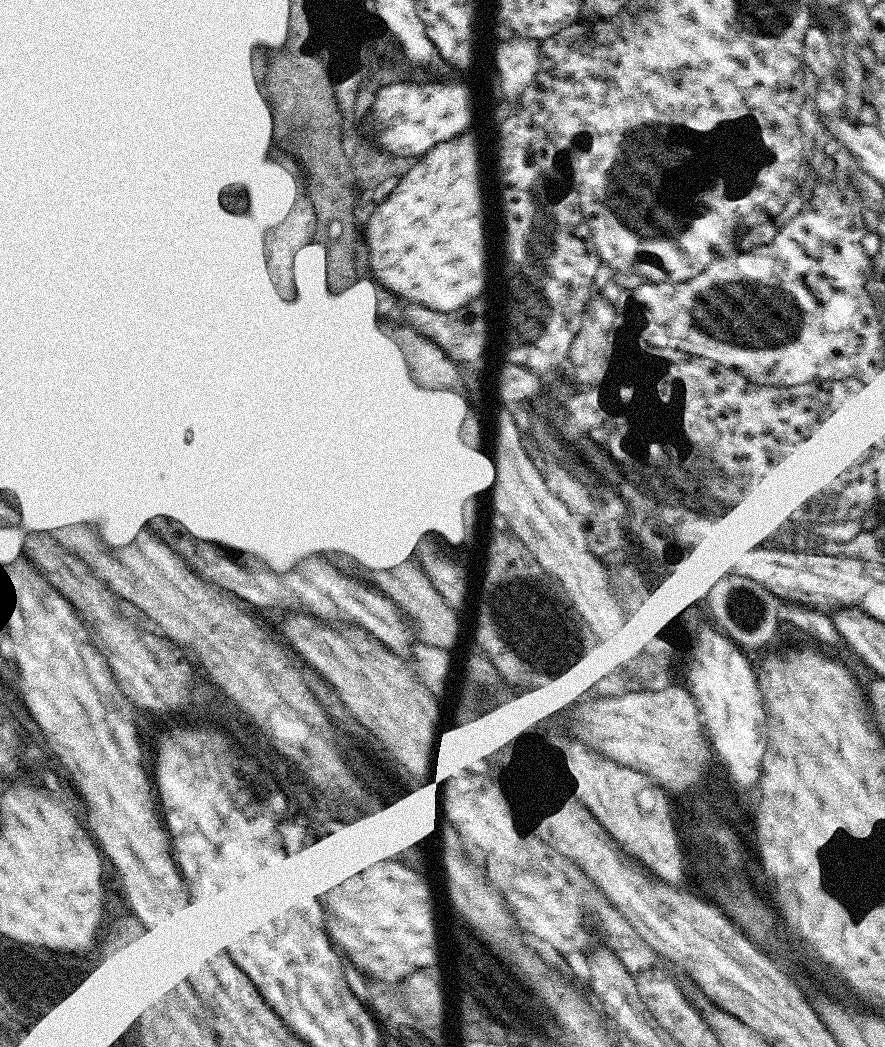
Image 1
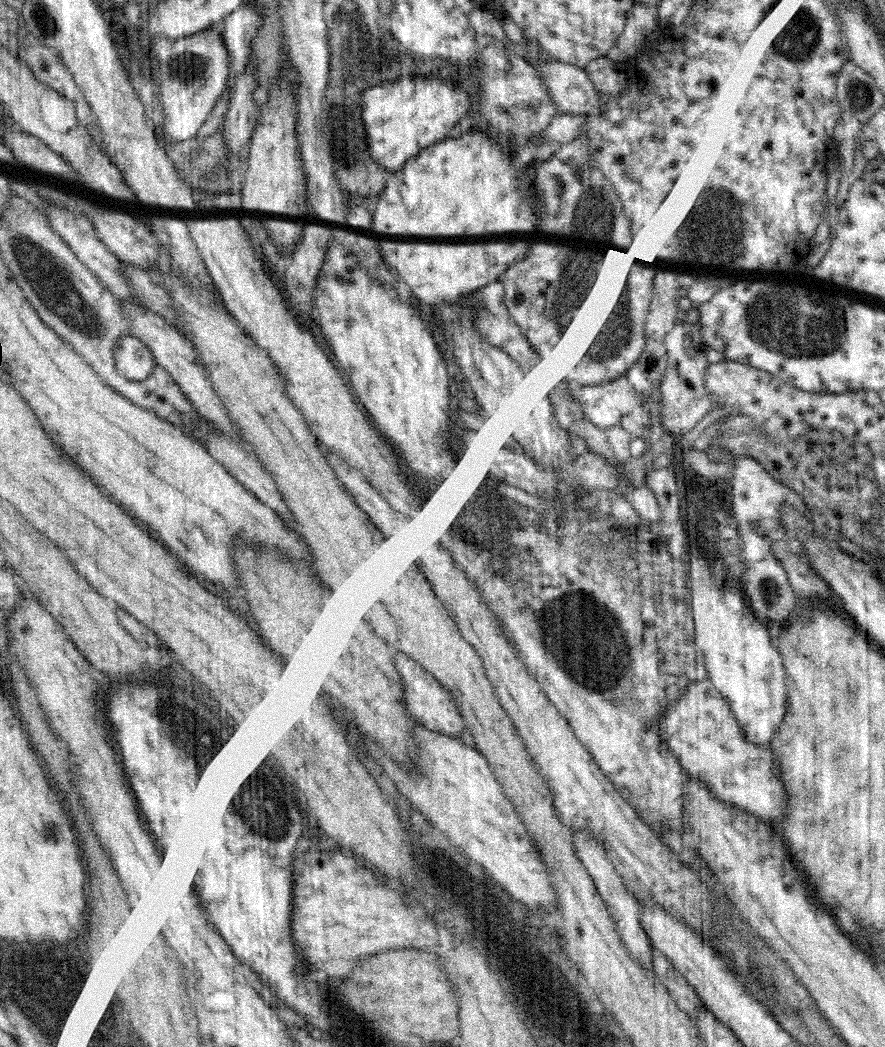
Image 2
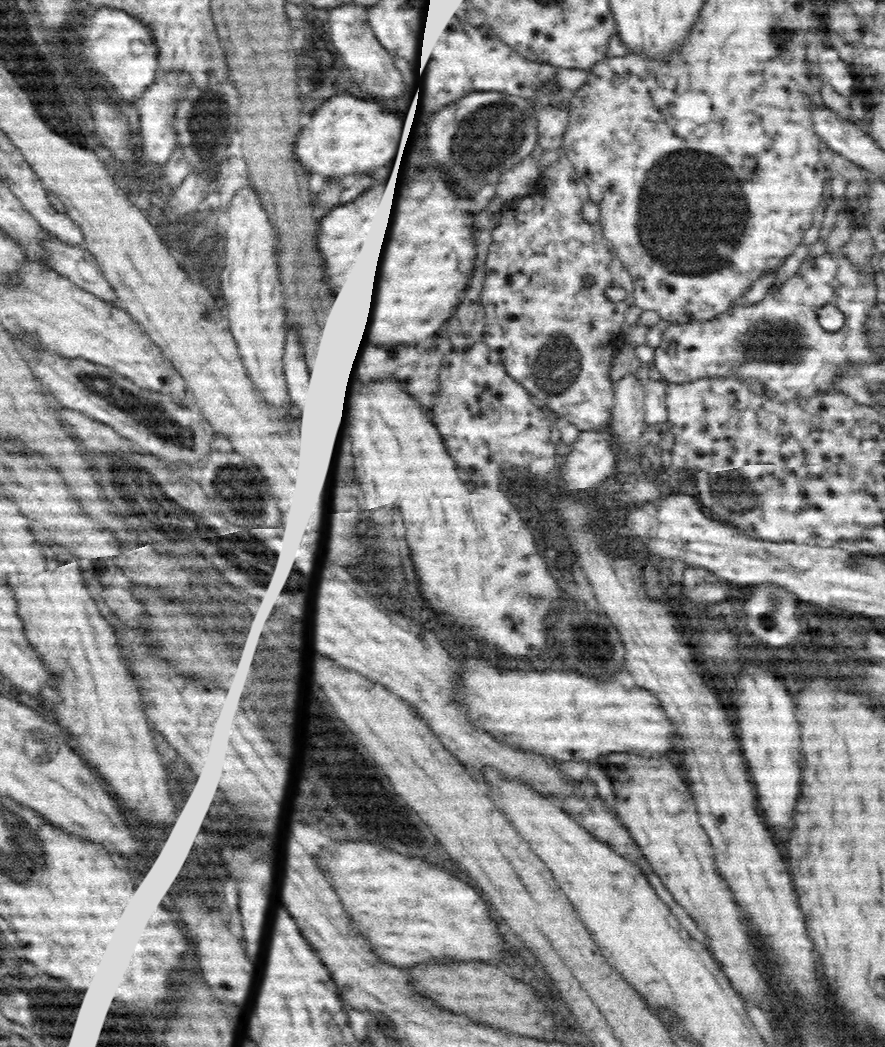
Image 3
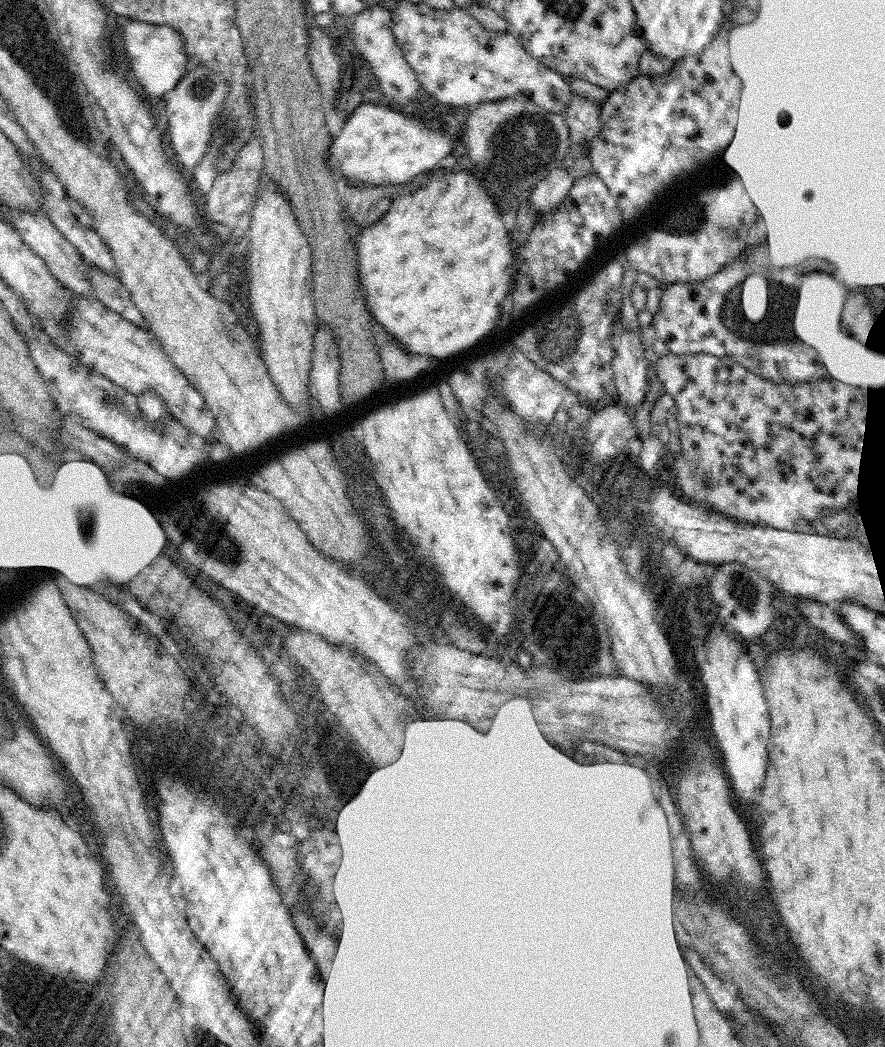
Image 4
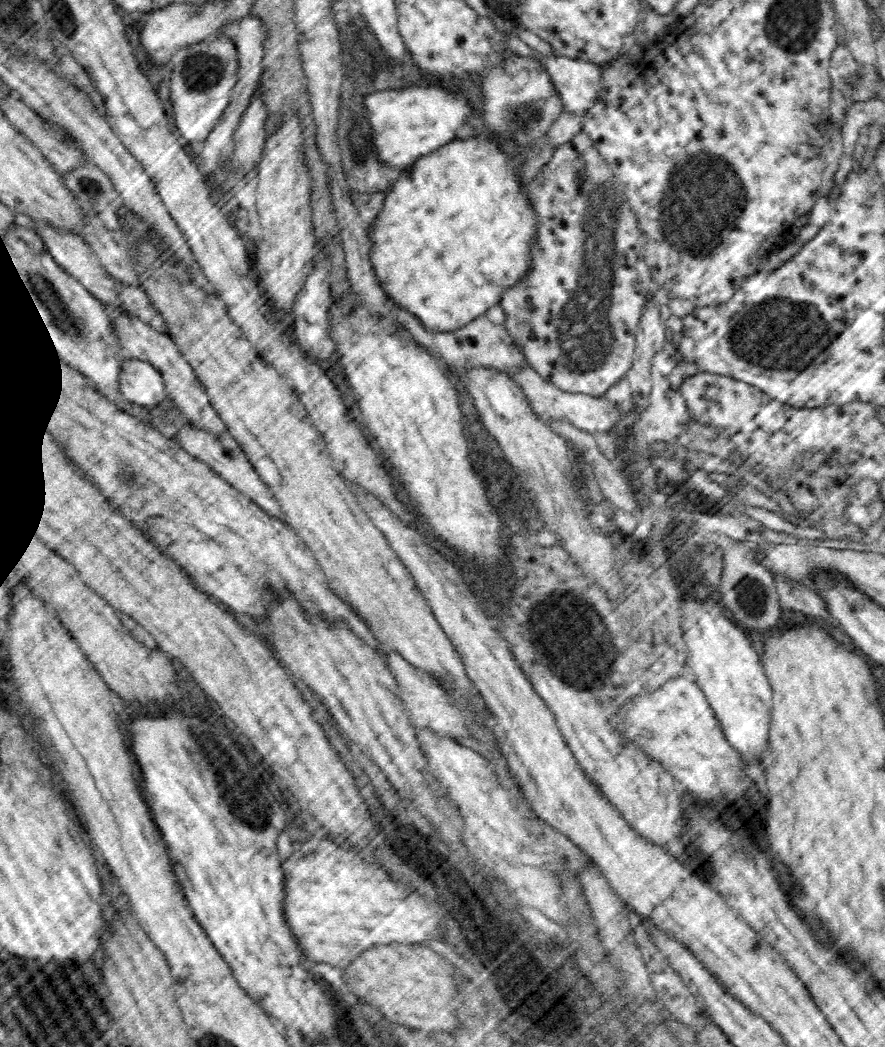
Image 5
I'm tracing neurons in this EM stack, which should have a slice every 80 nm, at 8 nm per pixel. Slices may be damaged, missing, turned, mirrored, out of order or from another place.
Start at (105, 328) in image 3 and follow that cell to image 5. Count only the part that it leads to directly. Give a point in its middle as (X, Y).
(183, 385)

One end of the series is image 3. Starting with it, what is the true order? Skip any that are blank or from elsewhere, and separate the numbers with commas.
3, 4, 1, 5, 2

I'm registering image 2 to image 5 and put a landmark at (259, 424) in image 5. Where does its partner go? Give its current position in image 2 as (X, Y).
(250, 403)

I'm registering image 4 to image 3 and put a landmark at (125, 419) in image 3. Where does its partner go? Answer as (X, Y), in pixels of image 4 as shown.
(147, 444)

